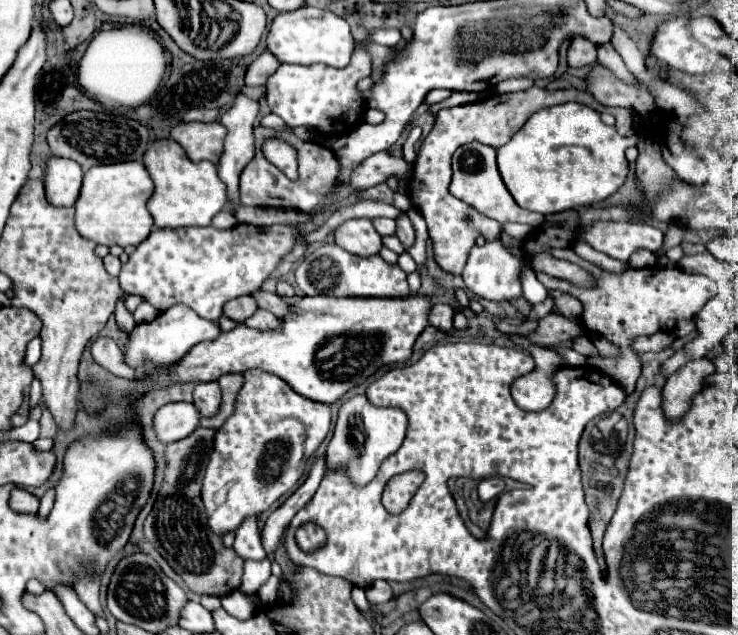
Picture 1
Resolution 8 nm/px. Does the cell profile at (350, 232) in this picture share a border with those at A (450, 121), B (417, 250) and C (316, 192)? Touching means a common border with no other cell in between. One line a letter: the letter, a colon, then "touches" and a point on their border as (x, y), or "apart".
A: apart
B: apart
C: apart

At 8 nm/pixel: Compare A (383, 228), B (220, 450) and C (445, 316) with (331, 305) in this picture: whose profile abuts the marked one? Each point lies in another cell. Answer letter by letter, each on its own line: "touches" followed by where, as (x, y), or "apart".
A: apart
B: touches (288, 384)
C: touches (428, 315)

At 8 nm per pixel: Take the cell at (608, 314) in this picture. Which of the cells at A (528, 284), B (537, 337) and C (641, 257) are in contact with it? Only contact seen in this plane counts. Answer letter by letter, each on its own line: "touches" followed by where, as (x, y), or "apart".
A: touches (540, 281)
B: touches (582, 326)
C: touches (642, 267)

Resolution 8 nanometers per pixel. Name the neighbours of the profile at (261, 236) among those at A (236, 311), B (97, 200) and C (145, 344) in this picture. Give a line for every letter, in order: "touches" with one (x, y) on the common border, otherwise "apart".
A: touches (233, 300)
B: touches (146, 237)
C: touches (191, 309)

